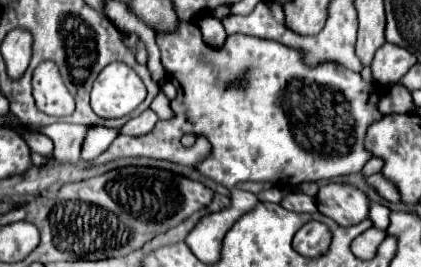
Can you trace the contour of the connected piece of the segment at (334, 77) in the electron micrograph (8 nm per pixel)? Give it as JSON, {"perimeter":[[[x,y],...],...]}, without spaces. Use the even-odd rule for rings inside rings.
{"perimeter":[[[181,22],[175,32],[157,34],[157,46],[167,78],[177,88],[175,100],[171,102],[175,118],[159,120],[153,132],[145,136],[119,136],[101,156],[91,160],[91,166],[87,168],[135,156],[173,162],[175,142],[181,142],[181,136],[191,132],[205,136],[213,146],[211,156],[197,166],[199,172],[229,190],[245,180],[285,184],[331,180],[339,178],[339,154],[353,154],[353,144],[363,144],[367,126],[383,116],[377,110],[377,98],[371,98],[377,96],[377,86],[373,82],[363,82],[357,72],[335,62],[309,66],[299,50],[275,40],[233,34],[227,36],[223,48],[209,48],[201,40],[201,30],[195,22]]]}

